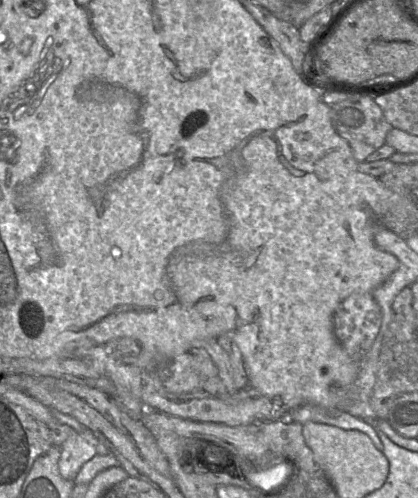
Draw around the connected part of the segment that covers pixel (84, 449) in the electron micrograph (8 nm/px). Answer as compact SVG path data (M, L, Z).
M75 431L61 445L58 467L61 476L74 481L81 467L97 454L97 449Z

